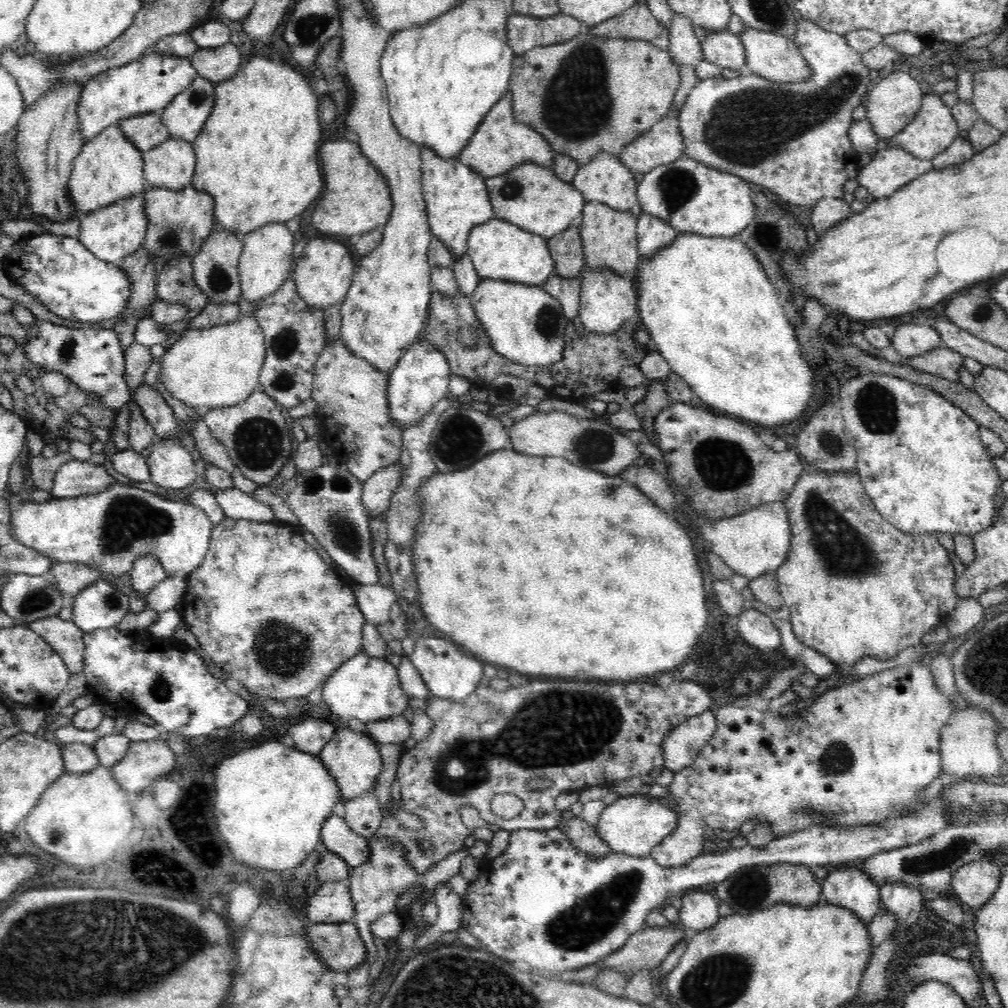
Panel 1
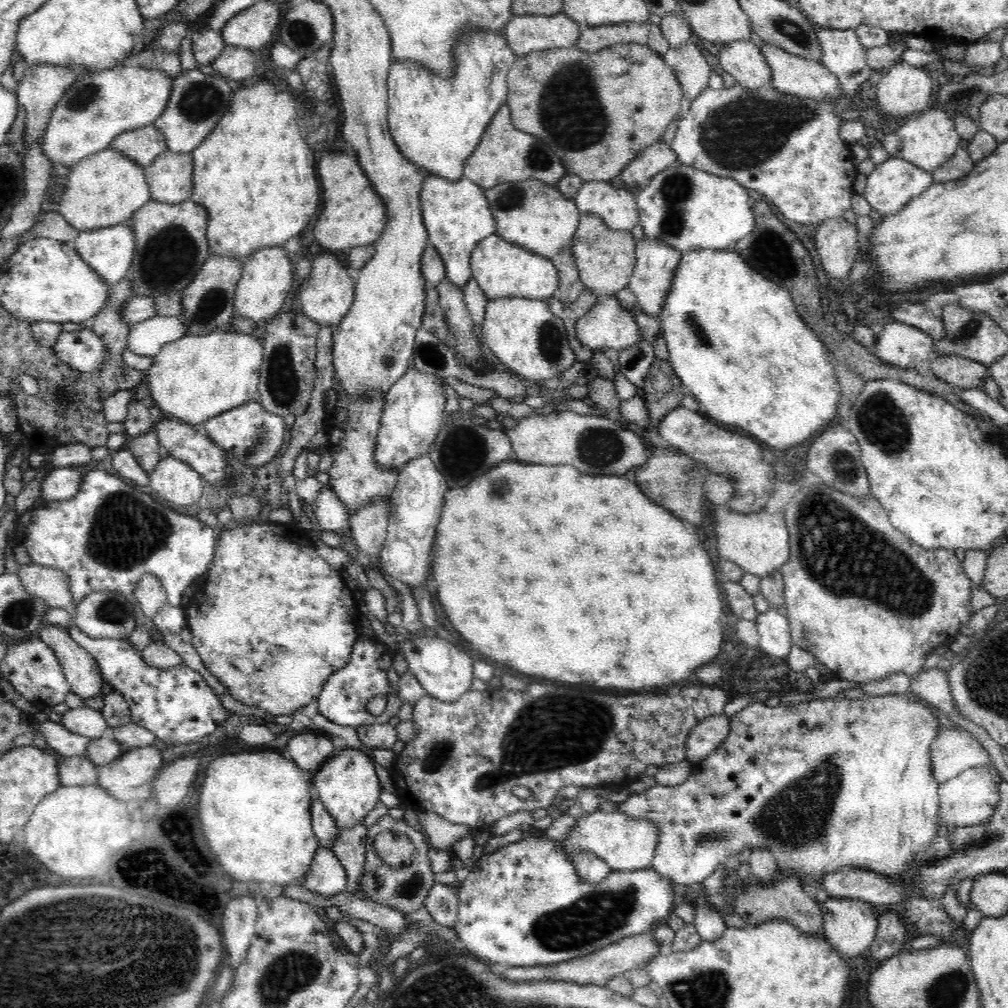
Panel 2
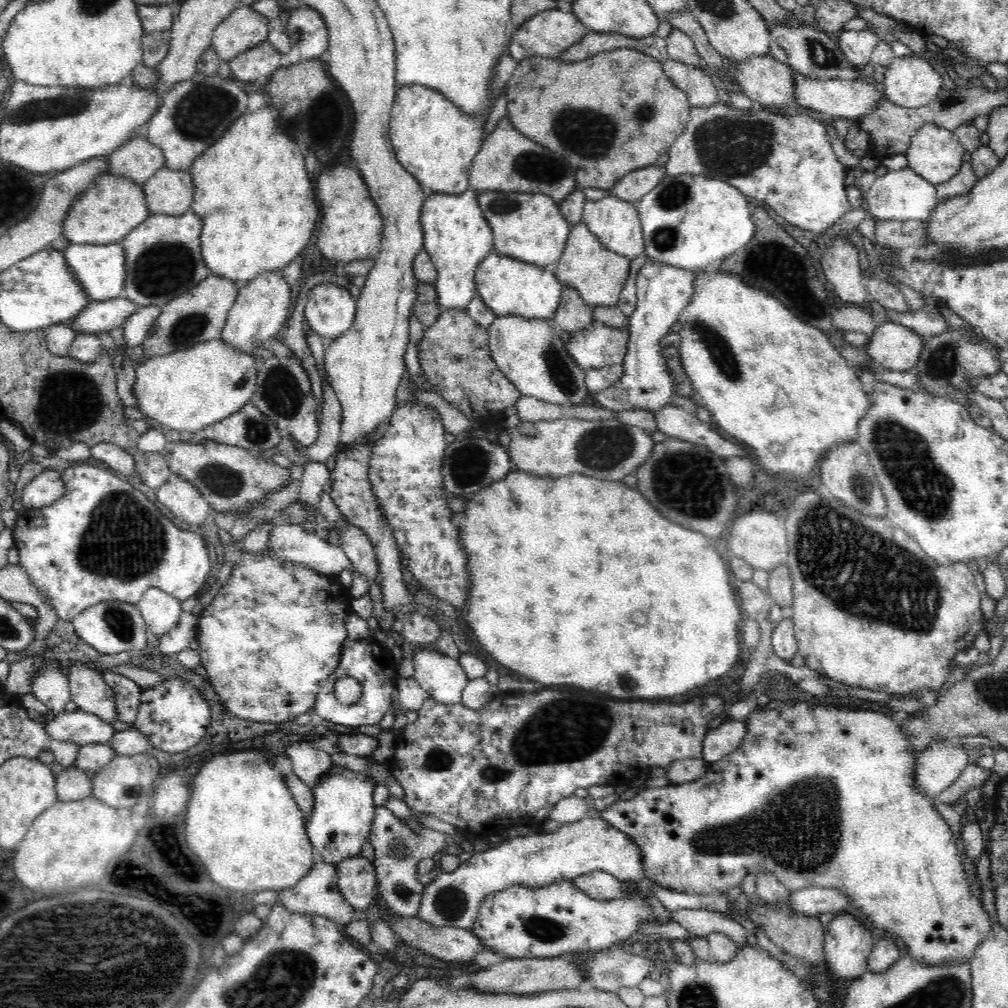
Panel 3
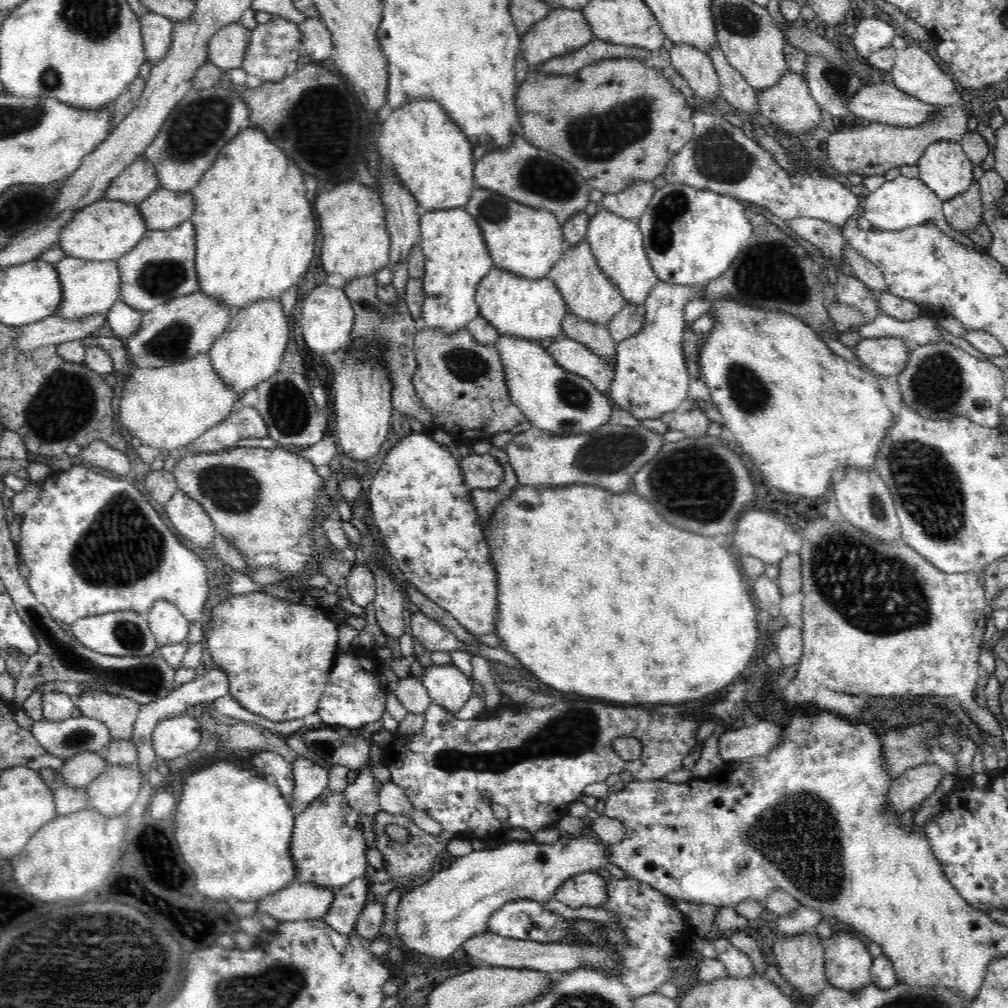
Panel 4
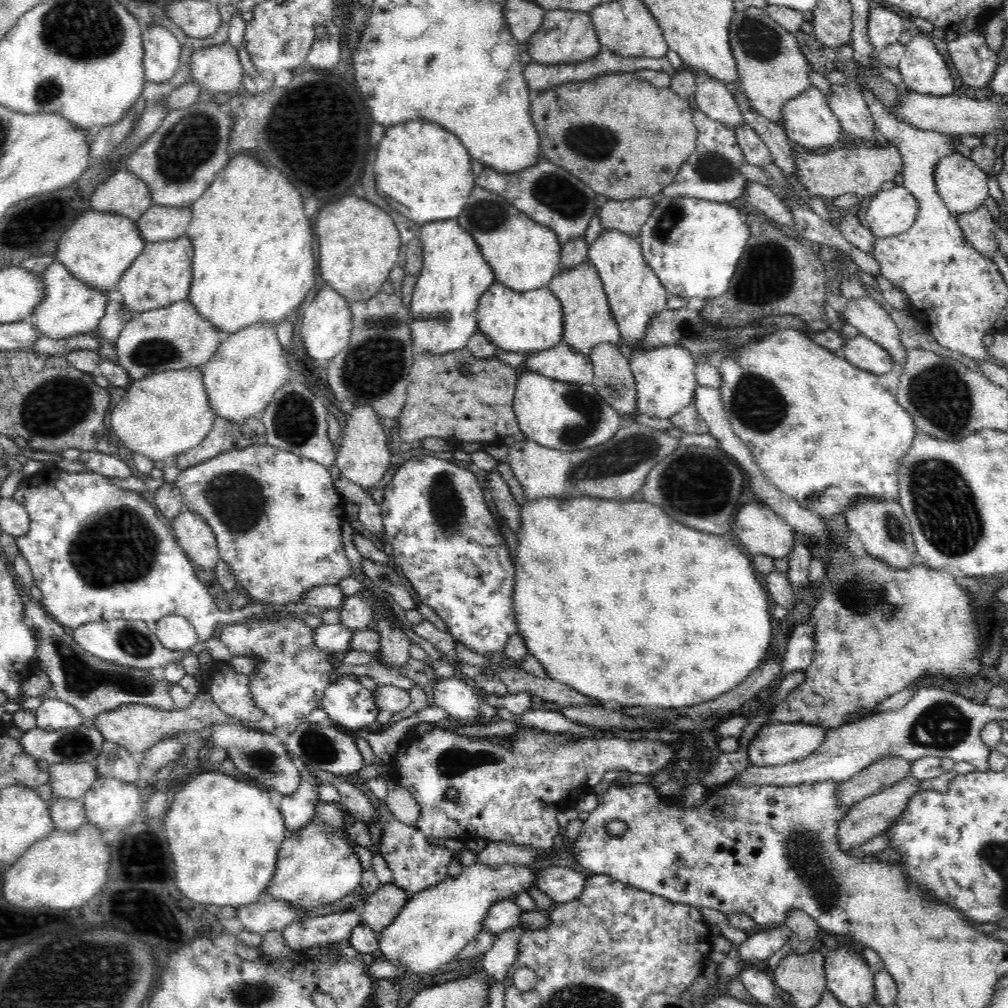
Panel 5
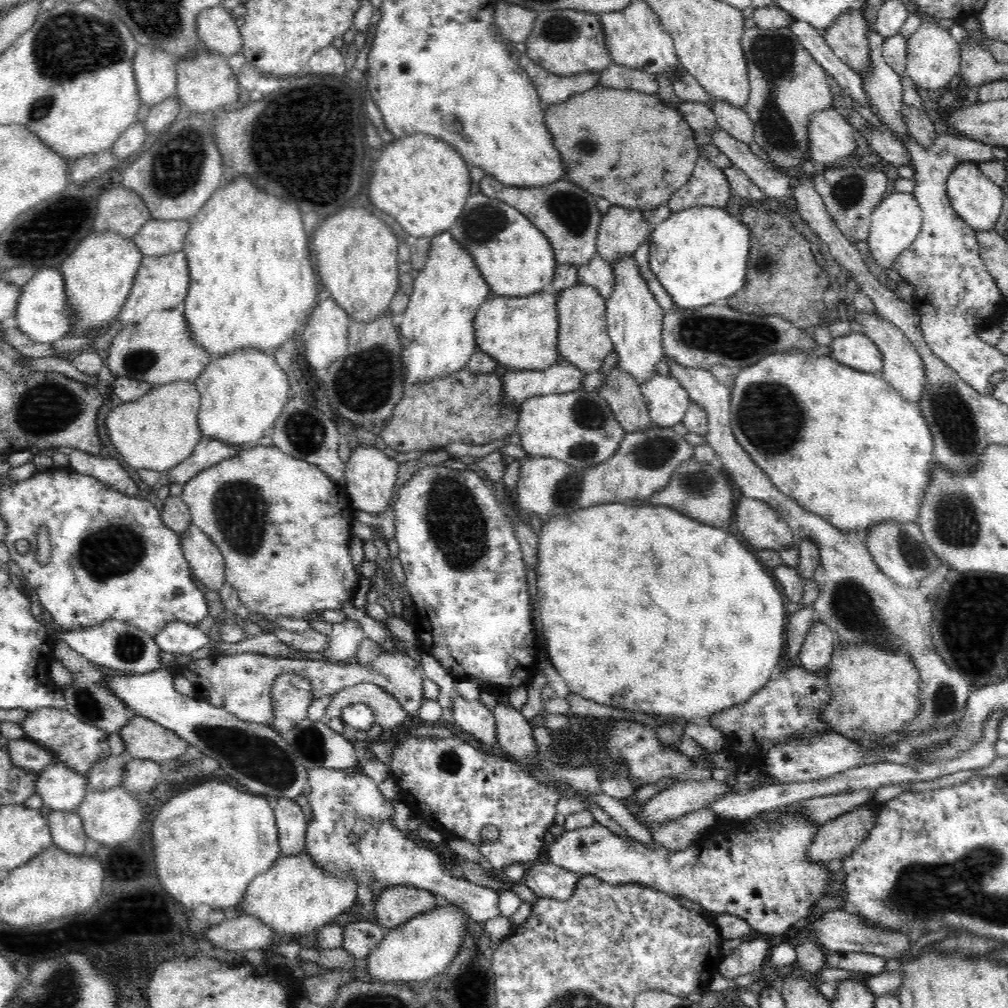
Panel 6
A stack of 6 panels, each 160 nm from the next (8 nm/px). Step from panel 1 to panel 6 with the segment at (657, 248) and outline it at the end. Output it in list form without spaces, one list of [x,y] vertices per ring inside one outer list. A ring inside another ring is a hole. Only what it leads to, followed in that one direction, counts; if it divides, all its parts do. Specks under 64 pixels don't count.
[[[670,373],[652,374],[641,387],[651,422],[658,427],[672,428],[684,420],[691,398]]]

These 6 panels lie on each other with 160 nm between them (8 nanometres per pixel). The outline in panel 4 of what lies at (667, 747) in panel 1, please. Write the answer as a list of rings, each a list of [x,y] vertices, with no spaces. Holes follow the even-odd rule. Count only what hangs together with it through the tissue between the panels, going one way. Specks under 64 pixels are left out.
[[[760,721],[756,726],[746,726],[726,731],[719,739],[719,754],[723,762],[748,760],[766,756],[783,740],[781,724]]]

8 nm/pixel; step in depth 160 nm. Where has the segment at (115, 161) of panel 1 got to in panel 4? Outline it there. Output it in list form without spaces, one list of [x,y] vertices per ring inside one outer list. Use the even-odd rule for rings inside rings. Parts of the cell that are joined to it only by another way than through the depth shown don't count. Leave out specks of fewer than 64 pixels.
[[[100,200],[82,207],[60,233],[60,247],[66,257],[84,261],[118,261],[138,245],[147,226],[139,205],[126,204],[121,200]]]

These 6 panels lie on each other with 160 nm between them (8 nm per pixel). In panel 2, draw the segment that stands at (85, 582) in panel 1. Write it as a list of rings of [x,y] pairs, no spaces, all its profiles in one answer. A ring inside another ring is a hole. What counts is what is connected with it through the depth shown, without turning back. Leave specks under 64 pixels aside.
[[[30,563],[20,565],[17,575],[22,587],[26,587],[26,593],[44,599],[48,607],[72,609],[74,599],[68,587],[70,582],[63,572]]]

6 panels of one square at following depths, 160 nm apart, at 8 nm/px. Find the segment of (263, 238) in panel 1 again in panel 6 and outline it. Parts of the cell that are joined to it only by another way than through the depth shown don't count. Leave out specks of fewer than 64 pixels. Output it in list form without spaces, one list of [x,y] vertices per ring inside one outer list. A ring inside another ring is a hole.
[[[242,348],[234,350],[228,356],[214,358],[204,368],[204,372],[194,381],[201,397],[201,405],[198,413],[198,426],[201,436],[207,436],[236,448],[249,448],[255,446],[270,428],[274,428],[276,418],[282,414],[282,408],[289,400],[290,388],[288,377],[278,365],[274,355],[260,352],[257,348]]]

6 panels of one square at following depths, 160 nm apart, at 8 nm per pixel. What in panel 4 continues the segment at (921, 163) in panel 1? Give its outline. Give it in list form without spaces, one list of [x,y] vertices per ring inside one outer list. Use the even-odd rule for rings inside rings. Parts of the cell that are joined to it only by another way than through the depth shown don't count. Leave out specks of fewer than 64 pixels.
[[[900,176],[895,180],[886,181],[876,191],[870,193],[864,200],[864,216],[871,226],[879,231],[897,232],[911,227],[917,227],[924,223],[934,223],[938,229],[948,233],[957,242],[966,245],[969,249],[982,250],[974,241],[958,230],[954,230],[946,220],[942,210],[943,202],[938,195],[928,187],[920,178],[908,179]]]

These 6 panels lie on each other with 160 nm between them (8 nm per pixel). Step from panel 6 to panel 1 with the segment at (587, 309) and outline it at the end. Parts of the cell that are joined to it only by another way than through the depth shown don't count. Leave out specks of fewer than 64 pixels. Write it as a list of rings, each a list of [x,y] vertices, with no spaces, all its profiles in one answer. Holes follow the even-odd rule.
[[[585,203],[582,212],[580,234],[584,252],[585,266],[605,268],[618,276],[633,279],[638,266],[637,218],[628,212],[618,212],[606,204]]]

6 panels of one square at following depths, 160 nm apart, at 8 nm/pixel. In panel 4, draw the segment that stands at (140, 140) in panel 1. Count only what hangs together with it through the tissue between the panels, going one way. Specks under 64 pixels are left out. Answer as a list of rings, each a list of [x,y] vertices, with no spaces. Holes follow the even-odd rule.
[[[142,155],[110,182],[110,187],[103,192],[102,198],[139,205],[158,188],[158,175],[154,164]]]

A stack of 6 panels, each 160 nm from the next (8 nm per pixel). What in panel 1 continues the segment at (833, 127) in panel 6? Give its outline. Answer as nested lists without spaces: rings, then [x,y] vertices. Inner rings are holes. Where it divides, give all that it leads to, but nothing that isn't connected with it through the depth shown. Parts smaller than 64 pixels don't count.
[[[729,30],[711,32],[700,42],[705,60],[722,68],[745,72],[746,51],[740,35]]]

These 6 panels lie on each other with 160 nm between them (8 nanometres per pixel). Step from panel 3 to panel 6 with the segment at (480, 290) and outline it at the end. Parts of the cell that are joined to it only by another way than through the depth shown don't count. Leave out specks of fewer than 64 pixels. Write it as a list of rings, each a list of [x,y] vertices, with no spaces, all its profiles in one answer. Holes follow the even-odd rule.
[[[557,264],[554,270],[551,292],[534,293],[525,297],[490,296],[480,306],[474,318],[477,348],[494,357],[506,370],[542,370],[550,368],[558,356],[558,297],[557,295],[577,283],[577,267],[572,264]]]

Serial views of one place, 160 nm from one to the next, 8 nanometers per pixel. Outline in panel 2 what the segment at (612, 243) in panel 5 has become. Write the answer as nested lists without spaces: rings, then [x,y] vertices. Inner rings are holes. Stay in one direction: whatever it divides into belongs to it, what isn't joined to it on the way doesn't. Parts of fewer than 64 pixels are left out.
[[[619,180],[586,182],[575,198],[580,214],[599,216],[608,228],[634,230],[639,222],[636,195]]]

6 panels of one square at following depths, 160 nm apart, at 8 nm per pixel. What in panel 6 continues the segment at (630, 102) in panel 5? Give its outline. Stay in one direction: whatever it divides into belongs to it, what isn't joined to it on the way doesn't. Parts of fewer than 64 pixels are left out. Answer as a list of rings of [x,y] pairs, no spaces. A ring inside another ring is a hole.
[[[597,86],[545,108],[545,122],[562,159],[566,179],[605,198],[610,204],[634,210],[654,210],[668,204],[670,196],[692,177],[699,155],[694,132],[682,118],[679,108],[668,108],[658,93]]]

